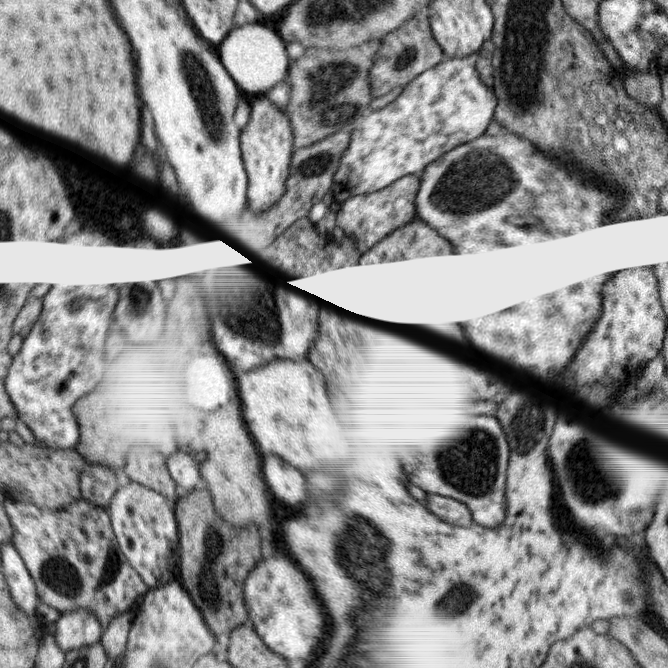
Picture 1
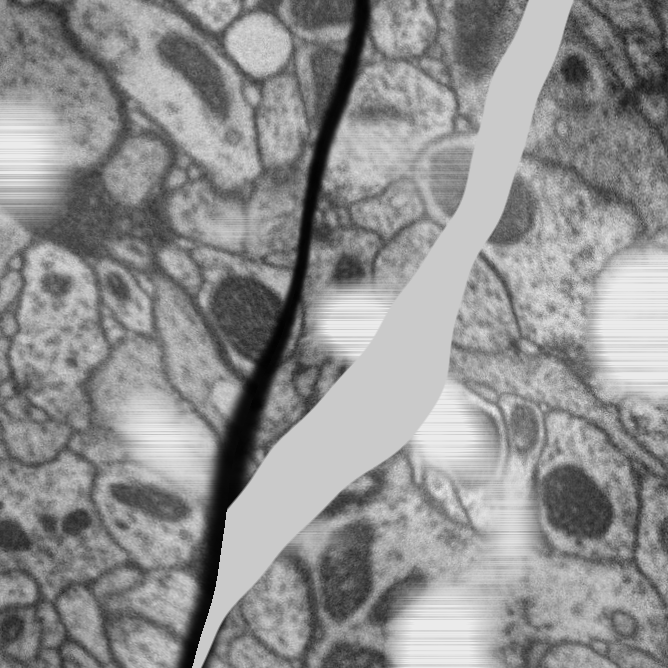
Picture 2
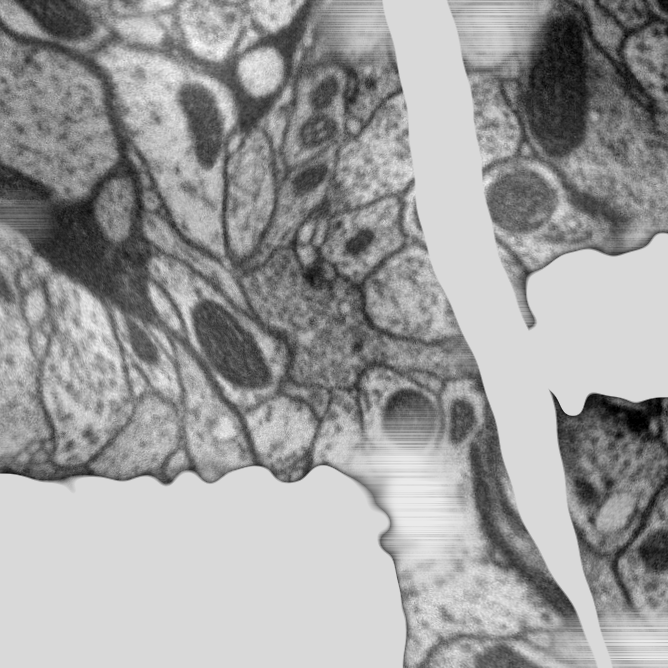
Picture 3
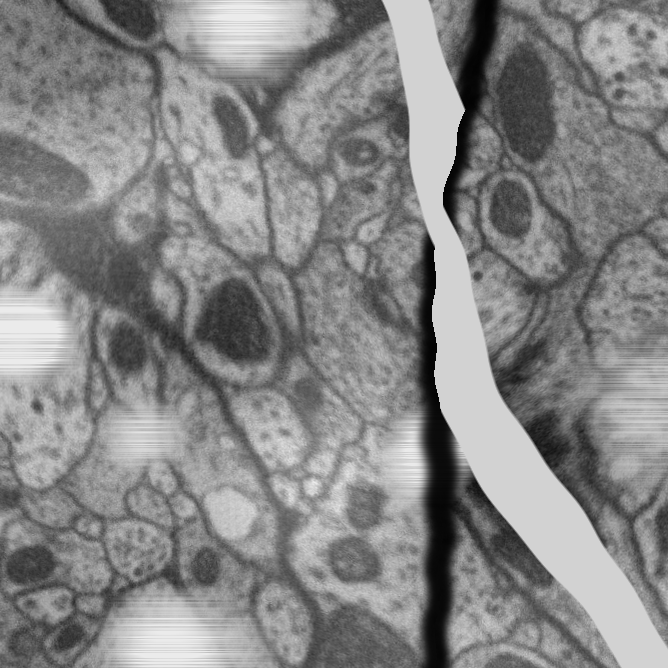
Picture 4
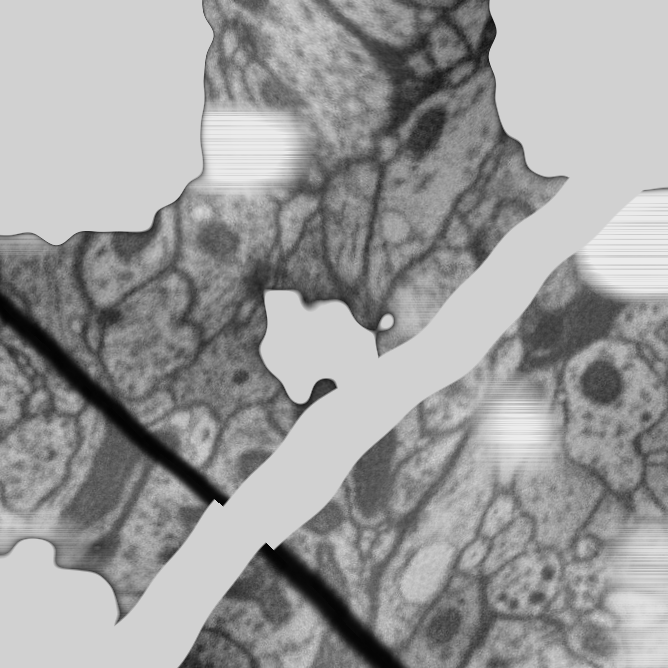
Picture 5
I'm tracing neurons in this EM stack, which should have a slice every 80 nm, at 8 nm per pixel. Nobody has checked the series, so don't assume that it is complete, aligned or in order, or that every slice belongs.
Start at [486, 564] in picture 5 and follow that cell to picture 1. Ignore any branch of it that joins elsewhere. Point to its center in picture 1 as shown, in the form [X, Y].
[144, 463]

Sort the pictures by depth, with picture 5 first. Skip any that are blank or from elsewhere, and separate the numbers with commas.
5, 4, 3, 1, 2

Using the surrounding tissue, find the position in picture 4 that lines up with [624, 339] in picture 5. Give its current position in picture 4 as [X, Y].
[39, 284]

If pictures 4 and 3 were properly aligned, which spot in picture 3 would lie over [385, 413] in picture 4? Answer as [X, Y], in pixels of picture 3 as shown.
[343, 375]

